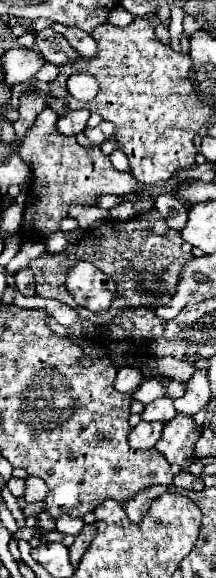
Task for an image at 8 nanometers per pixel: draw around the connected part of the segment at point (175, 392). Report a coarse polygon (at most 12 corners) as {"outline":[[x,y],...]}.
{"outline":[[174,379],[174,385],[164,385],[166,397],[182,397],[188,381]]}

